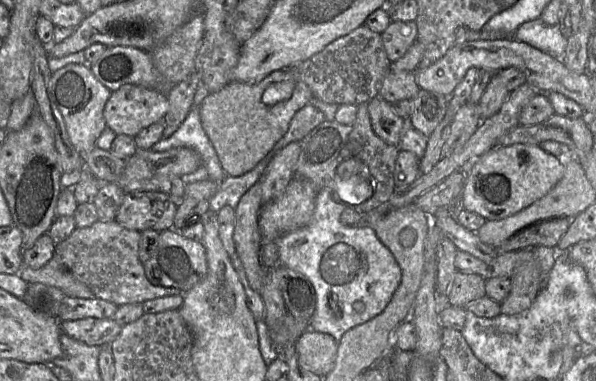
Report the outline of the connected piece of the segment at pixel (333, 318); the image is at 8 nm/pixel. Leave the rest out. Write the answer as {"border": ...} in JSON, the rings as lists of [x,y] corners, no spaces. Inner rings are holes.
{"border":[[[328,188],[318,190],[311,221],[276,241],[279,249],[278,265],[302,273],[314,287],[316,306],[309,329],[330,334],[337,341],[348,330],[382,313],[402,278],[399,264],[373,228],[341,223],[340,216],[345,208],[333,198]],[[355,301],[365,304],[362,313],[354,311]]]}

